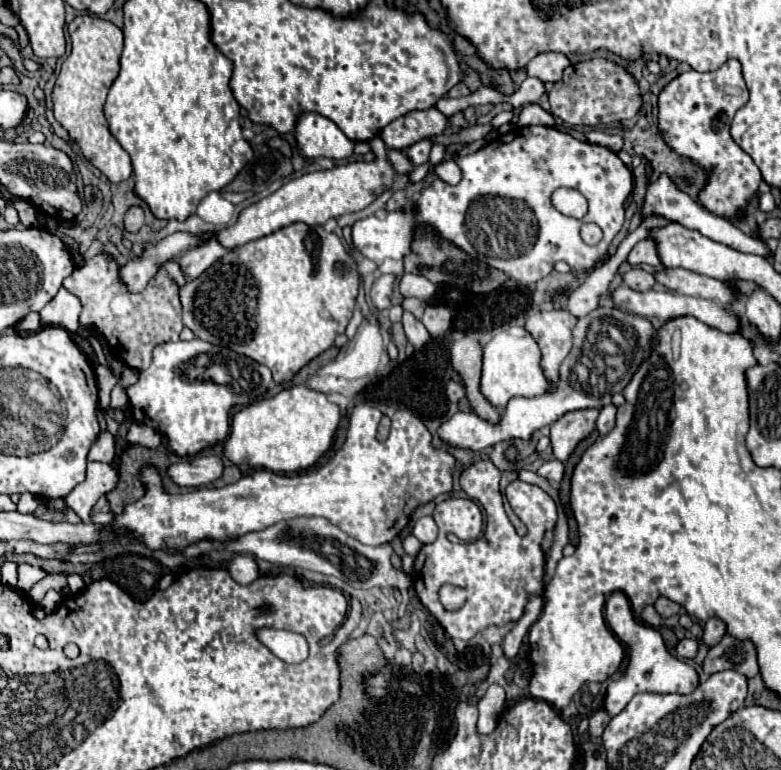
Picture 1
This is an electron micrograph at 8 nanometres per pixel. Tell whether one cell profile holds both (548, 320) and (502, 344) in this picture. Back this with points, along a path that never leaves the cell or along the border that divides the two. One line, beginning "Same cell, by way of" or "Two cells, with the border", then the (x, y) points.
Two cells, with the border (524, 327), (526, 334), (529, 334), (530, 338), (533, 338), (534, 342), (537, 342), (539, 346), (540, 366), (548, 384), (550, 384), (550, 389)

